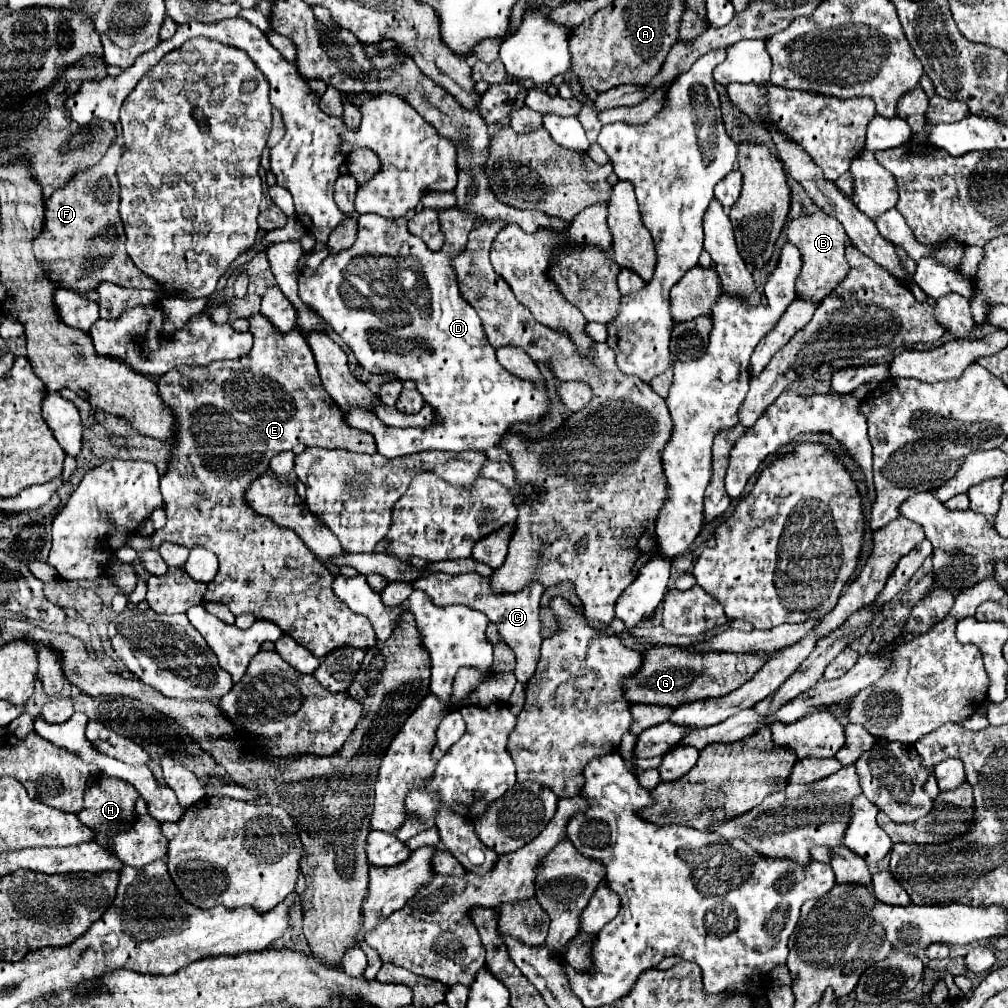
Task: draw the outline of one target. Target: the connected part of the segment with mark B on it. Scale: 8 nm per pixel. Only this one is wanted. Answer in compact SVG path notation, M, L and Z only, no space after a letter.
M821 209L797 217L787 225L787 239L799 247L801 251L801 273L795 283L797 297L801 301L811 301L811 305L817 305L823 301L835 287L841 283L849 273L849 263L845 261L845 229L841 229L841 223L829 215L825 215Z

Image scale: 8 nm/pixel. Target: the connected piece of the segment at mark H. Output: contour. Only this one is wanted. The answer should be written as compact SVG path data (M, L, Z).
M101 775L95 785L91 789L87 789L85 793L85 809L77 815L87 827L93 827L97 831L97 843L101 843L103 847L107 847L107 837L115 835L115 833L121 833L121 831L127 831L133 821L135 821L135 799L137 799L137 791L121 781L121 779L113 779L113 777L105 777Z

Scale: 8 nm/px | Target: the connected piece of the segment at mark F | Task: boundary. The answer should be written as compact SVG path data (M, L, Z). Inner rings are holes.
M113 143L105 153L105 157L95 165L101 167L99 177L91 181L91 169L77 171L65 189L55 191L45 201L45 229L35 239L33 251L35 257L43 263L47 275L53 281L59 281L61 287L91 291L97 289L101 281L111 281L123 287L153 289L159 291L161 295L163 293L161 285L157 285L157 281L153 281L149 275L141 273L125 251L125 231L119 217L121 185L117 185L117 165L121 153L123 147ZM91 231L101 231L101 233L91 233ZM105 243L115 245L115 251L111 255L105 255Z

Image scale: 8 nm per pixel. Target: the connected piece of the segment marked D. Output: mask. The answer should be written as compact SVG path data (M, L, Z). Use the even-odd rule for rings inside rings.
M453 207L439 211L439 223L441 231L445 233L445 243L441 251L431 251L407 229L405 217L387 221L375 213L365 213L359 217L359 233L351 249L327 255L315 271L305 269L299 273L301 301L333 327L333 331L351 347L359 365L385 367L387 373L399 377L401 381L415 381L425 403L433 405L441 417L435 427L408 429L385 427L377 417L373 417L373 413L356 407L343 410L347 423L361 431L369 431L375 437L377 453L389 459L421 451L487 451L489 447L499 445L499 441L515 425L537 425L551 409L545 383L519 379L509 375L507 369L499 365L495 349L485 337L477 311L461 297L451 259L465 249L467 235L473 227L483 223L481 217Z

